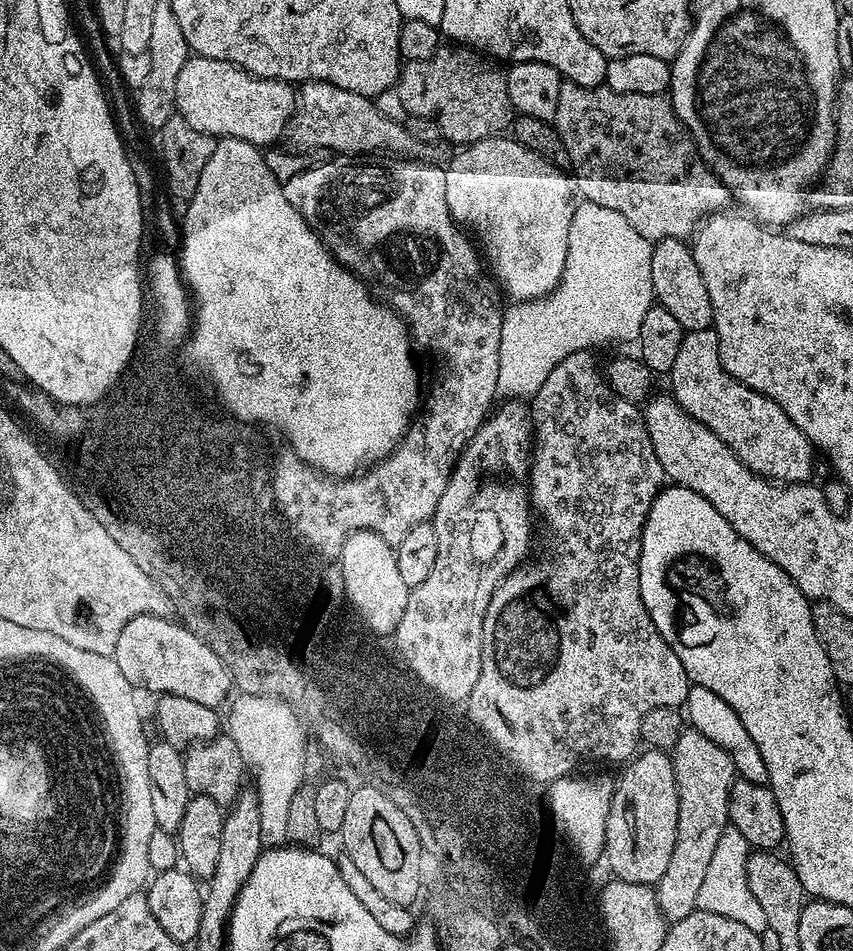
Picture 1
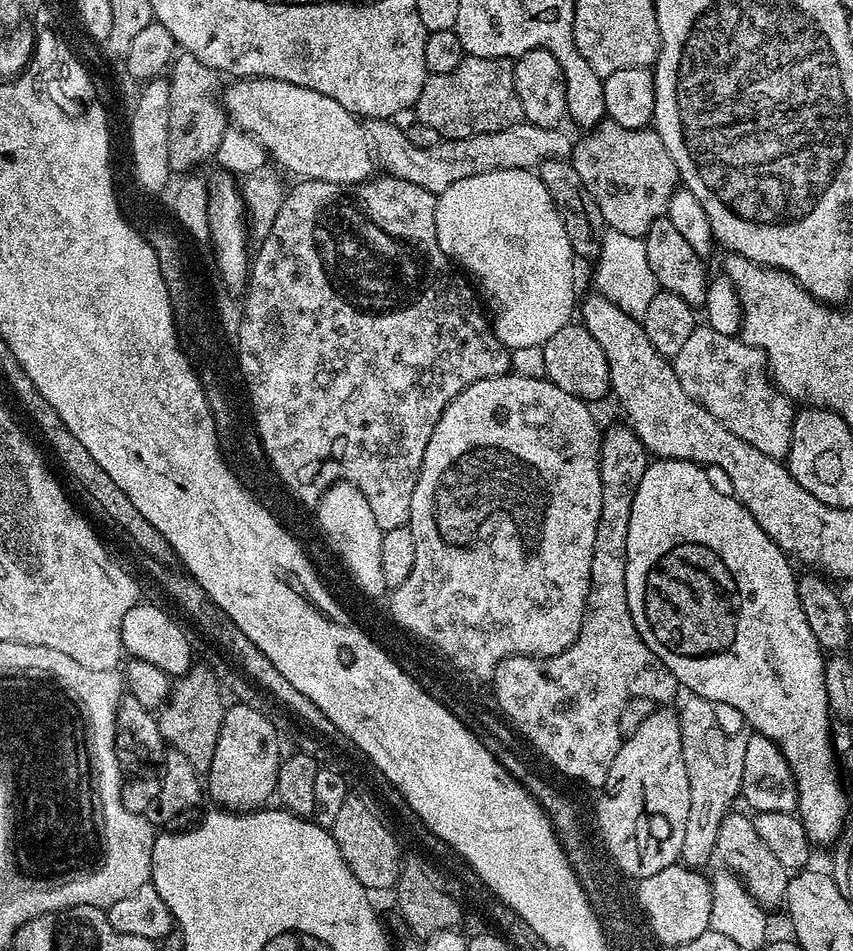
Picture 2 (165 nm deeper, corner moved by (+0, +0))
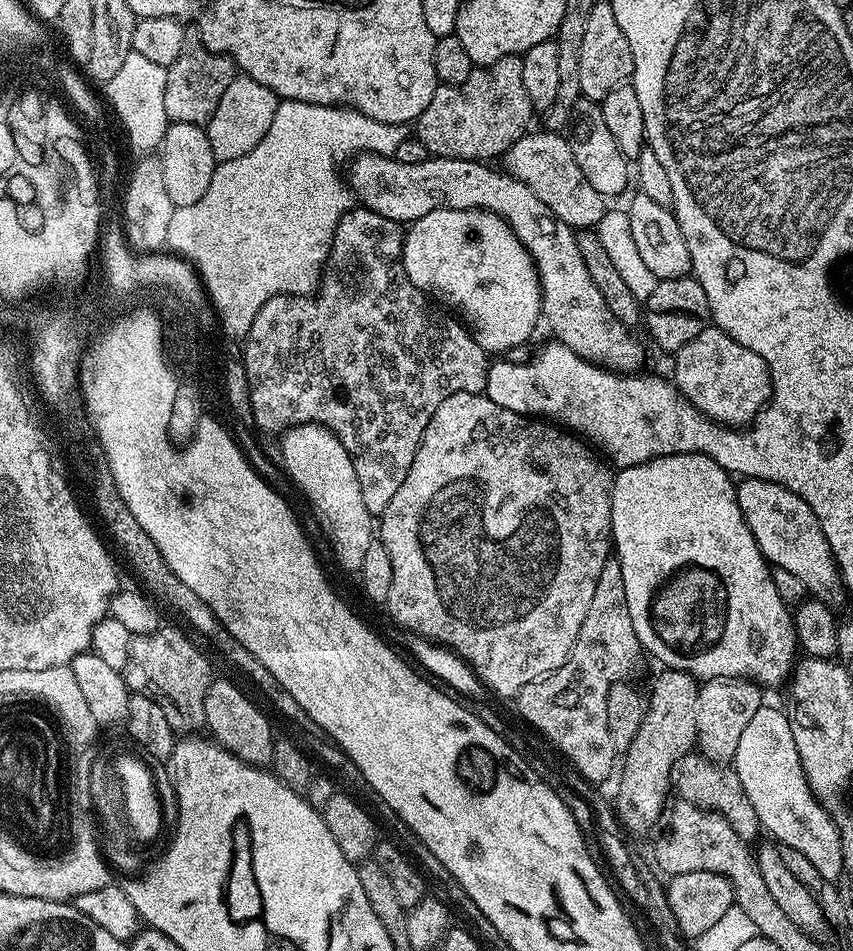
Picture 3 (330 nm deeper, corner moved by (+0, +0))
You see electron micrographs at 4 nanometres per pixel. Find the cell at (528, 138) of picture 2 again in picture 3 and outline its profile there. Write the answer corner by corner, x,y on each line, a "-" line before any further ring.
547,130
529,131
502,157
503,167
509,176
518,182
530,186
542,202
559,220
566,222
574,230
592,230
600,223
606,211
606,200
582,178
582,170
578,170
578,162
574,162
571,143
559,132

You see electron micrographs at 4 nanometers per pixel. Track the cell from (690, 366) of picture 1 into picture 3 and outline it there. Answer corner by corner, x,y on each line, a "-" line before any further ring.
715,326
704,328
698,338
690,338
690,342
674,354
674,360
674,383
680,393
717,424
751,424
772,396
772,379
766,362
762,362
754,350
746,350
746,346
734,342
734,338

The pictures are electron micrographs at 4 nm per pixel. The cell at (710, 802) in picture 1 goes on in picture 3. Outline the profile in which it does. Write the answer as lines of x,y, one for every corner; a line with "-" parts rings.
743,678
705,680
700,684
696,703
696,743
699,751
708,760
732,762
738,756
738,738
746,730
746,722
762,707
761,685

